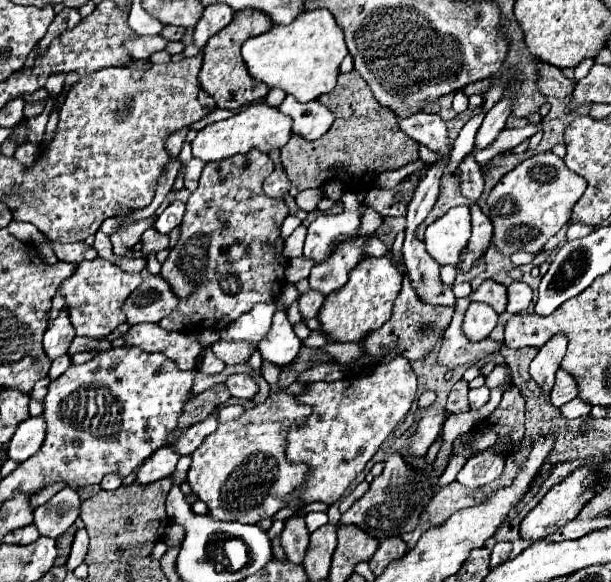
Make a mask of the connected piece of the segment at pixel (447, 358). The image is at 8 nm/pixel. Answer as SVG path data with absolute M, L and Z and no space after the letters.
M456 299L456 311L454 311L450 327L446 329L446 333L442 337L442 347L438 353L438 363L442 363L442 365L456 367L456 365L472 363L478 357L500 353L500 349L502 349L502 343L494 341L494 339L484 339L478 343L466 341L466 337L462 333L462 313L466 311L466 305L470 305L470 299Z

